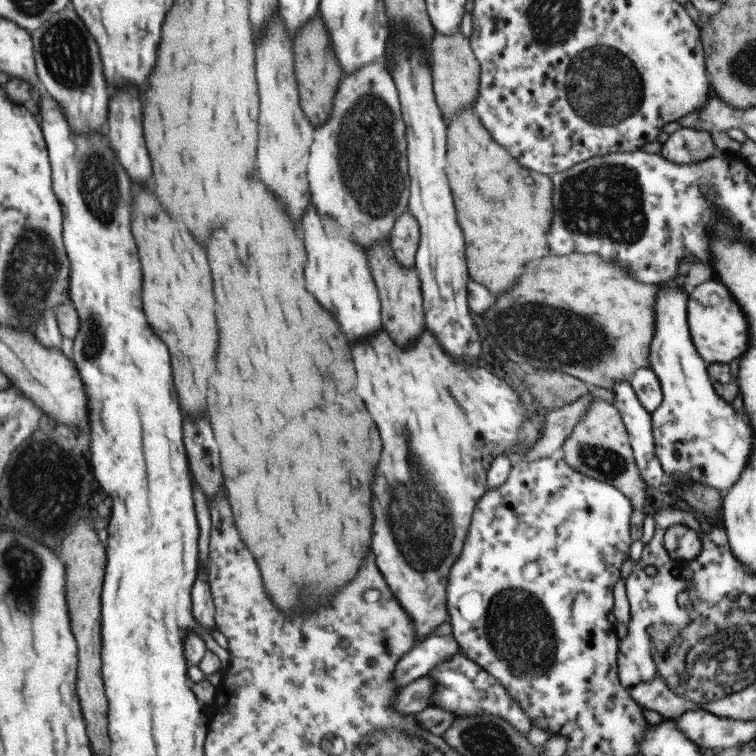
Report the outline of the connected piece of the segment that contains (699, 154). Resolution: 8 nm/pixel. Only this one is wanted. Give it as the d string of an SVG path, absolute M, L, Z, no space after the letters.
M680 128L668 136L667 140L661 145L658 153L664 157L665 160L673 164L686 165L704 161L707 157L718 154L719 151L711 142L709 133L699 130L699 128Z

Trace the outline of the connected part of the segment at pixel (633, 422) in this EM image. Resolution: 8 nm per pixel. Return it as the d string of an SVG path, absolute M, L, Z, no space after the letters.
M627 381L613 383L611 392L610 403L619 410L620 416L623 418L628 440L631 443L633 456L635 456L642 479L651 488L657 488L661 484L665 485L668 478L662 471L654 451L650 414L641 406Z

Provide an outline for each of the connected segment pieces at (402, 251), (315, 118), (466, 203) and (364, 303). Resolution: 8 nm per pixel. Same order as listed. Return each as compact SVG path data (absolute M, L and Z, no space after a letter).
M403 212L401 216L397 215L387 240L390 241L394 257L402 267L413 266L413 256L416 256L420 239L418 220L415 220L410 212Z
M319 12L319 16L314 16L311 22L299 28L295 36L295 58L301 104L314 126L318 127L329 120L332 112L332 100L335 98L340 79L343 78L340 64L330 43L329 29L321 12Z
M470 107L455 111L449 117L449 184L453 184L453 206L457 224L465 238L465 262L469 276L487 290L499 294L509 288L521 274L527 258L545 256L545 232L551 226L551 182L546 174L523 168L486 129Z
M309 206L303 218L305 242L309 248L309 292L341 320L349 340L361 340L379 330L380 300L366 259L366 249L337 234L337 222L331 216L319 216L315 206Z

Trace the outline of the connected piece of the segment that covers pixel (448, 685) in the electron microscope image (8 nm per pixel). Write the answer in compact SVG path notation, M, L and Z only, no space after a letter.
M462 652L455 653L445 662L438 662L437 668L429 670L429 677L435 682L430 696L430 704L447 711L455 717L471 717L485 713L506 720L521 735L526 735L531 728L531 721L508 695L504 686L499 684L487 670L479 668L476 661Z

